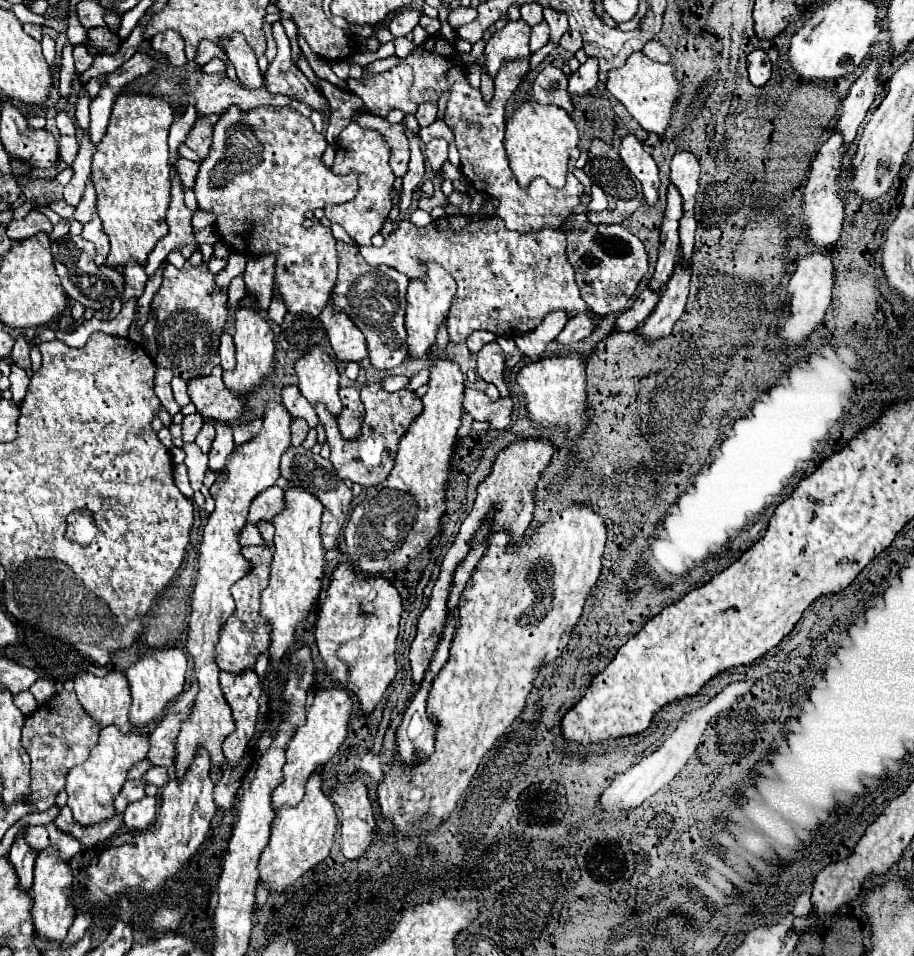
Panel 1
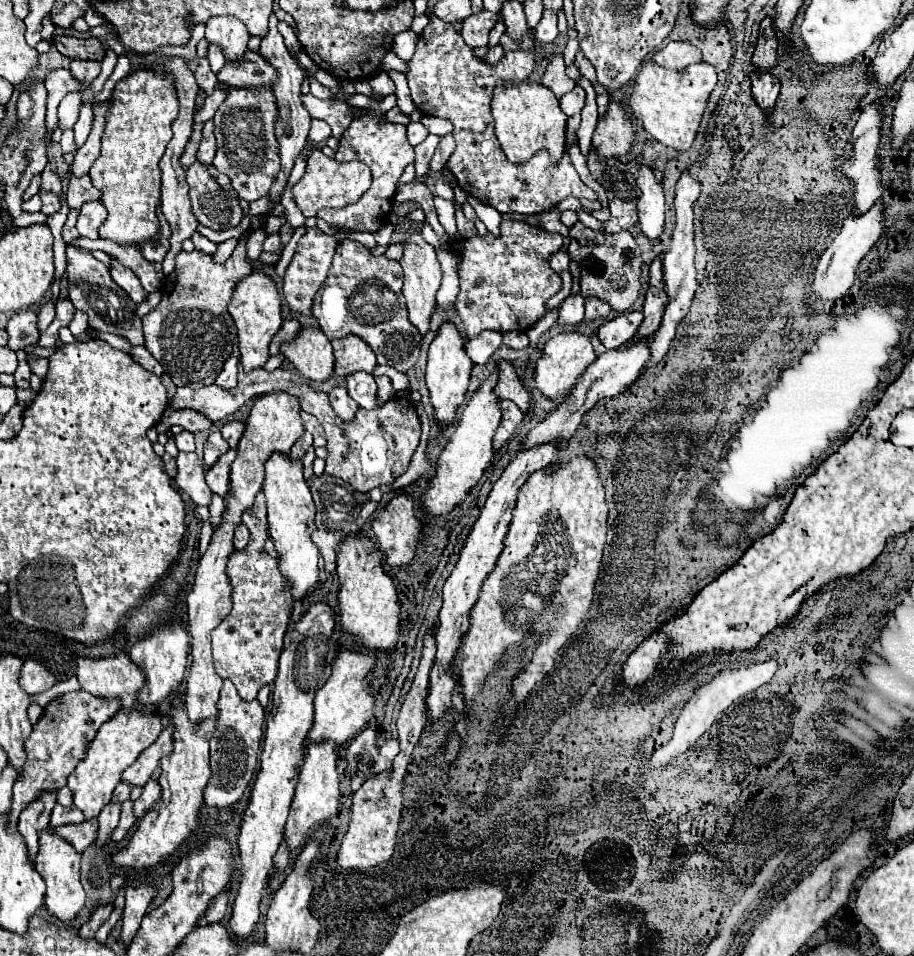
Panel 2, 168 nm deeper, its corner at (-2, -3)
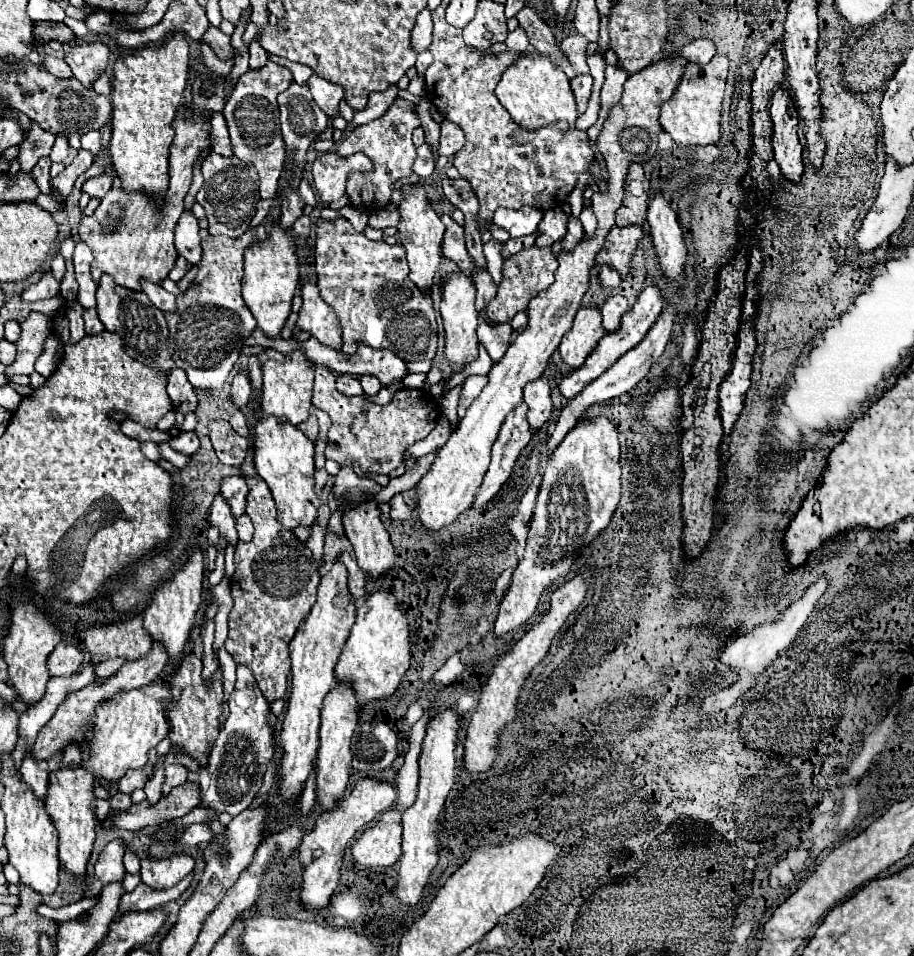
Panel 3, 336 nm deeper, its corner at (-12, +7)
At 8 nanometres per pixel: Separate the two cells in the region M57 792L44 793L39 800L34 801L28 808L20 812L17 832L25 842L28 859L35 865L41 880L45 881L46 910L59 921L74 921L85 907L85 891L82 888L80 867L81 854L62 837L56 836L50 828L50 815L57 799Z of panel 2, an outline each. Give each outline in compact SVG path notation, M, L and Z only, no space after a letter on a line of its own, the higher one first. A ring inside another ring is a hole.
M57 792L44 793L39 800L20 812L17 832L25 842L28 859L35 862L39 851L39 833L50 828L50 815L57 799Z
M53 828L44 829L39 833L39 851L35 865L41 880L45 881L46 910L59 921L74 921L83 907L85 907L85 891L82 888L80 867L81 854L62 837L56 836Z

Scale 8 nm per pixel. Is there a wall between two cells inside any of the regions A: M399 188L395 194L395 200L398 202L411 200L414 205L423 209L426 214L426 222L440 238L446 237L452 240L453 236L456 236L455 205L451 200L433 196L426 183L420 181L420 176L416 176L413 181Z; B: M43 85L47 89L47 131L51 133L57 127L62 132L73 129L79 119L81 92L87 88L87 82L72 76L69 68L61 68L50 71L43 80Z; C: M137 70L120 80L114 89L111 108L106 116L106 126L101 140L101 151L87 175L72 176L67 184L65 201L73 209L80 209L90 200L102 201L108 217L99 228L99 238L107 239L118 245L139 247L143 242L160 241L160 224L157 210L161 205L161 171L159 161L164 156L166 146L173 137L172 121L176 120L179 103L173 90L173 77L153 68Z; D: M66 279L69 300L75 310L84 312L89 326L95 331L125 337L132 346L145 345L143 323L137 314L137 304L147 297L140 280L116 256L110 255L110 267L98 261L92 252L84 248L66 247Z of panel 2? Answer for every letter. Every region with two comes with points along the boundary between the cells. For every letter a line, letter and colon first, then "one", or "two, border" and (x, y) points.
A: two, border (433, 196), (432, 201), (436, 216), (445, 236)
B: two, border (80, 93), (67, 93), (59, 101), (56, 108), (57, 126)
C: two, border (89, 173), (91, 183), (100, 192), (100, 199)
D: two, border (108, 267), (111, 278), (137, 303)

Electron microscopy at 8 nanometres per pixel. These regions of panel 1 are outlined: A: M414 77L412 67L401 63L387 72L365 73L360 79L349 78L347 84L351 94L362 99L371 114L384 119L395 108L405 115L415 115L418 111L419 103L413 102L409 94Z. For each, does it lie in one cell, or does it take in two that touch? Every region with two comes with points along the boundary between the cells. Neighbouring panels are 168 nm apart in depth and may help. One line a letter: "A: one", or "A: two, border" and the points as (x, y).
A: one

